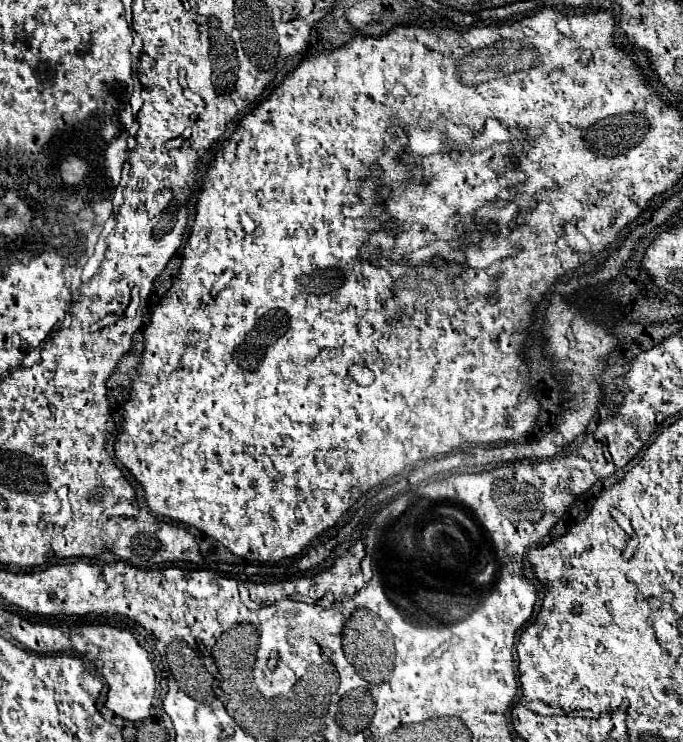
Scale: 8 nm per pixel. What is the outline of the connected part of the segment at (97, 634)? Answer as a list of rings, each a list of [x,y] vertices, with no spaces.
[[[92,625],[92,627],[74,627],[70,631],[70,639],[80,655],[84,651],[88,659],[98,663],[100,673],[104,675],[104,681],[110,687],[106,699],[106,707],[110,711],[132,723],[150,717],[150,707],[156,693],[156,675],[146,649],[138,645],[132,633],[108,625]]]

